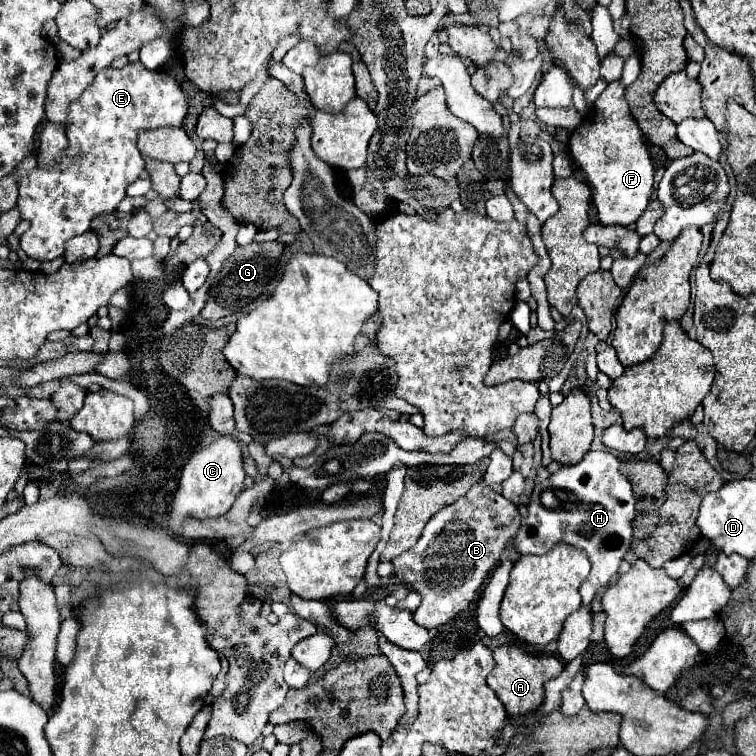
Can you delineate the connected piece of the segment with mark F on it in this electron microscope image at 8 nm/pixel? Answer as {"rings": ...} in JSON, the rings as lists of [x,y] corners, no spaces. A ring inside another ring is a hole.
{"rings":[[[622,80],[610,82],[594,106],[584,114],[582,124],[570,135],[570,154],[578,168],[582,168],[586,174],[592,188],[592,200],[598,208],[600,224],[604,226],[634,224],[646,210],[654,190],[652,158],[624,92],[626,86]]]}

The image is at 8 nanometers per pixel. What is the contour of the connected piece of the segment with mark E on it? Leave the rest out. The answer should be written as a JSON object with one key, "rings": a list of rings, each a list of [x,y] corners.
{"rings":[[[140,62],[126,64],[120,70],[104,68],[96,74],[94,82],[84,90],[84,94],[70,104],[70,120],[68,120],[68,148],[60,162],[60,168],[40,168],[36,166],[28,176],[24,176],[18,186],[18,208],[24,220],[30,220],[30,230],[20,238],[22,250],[40,262],[54,260],[64,254],[64,244],[72,236],[78,236],[90,230],[90,222],[98,214],[114,212],[120,200],[126,196],[128,184],[132,184],[140,172],[144,170],[144,160],[136,146],[136,138],[140,130],[162,128],[162,126],[182,126],[188,110],[188,100],[180,84],[162,70],[146,70]]]}

